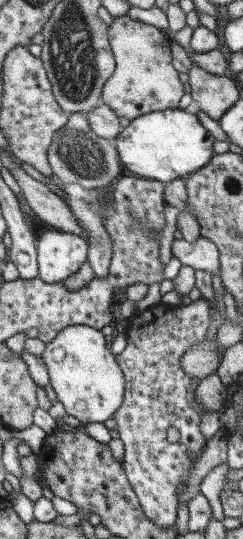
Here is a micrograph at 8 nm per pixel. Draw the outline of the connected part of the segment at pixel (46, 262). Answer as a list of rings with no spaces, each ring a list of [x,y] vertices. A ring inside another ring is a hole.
[[[50,228],[37,242],[38,277],[47,283],[65,281],[87,261],[88,251],[86,238]]]

